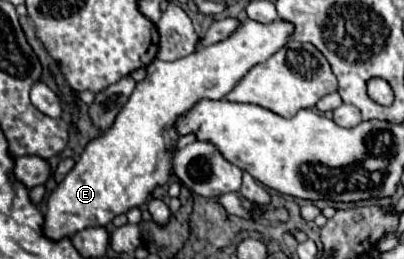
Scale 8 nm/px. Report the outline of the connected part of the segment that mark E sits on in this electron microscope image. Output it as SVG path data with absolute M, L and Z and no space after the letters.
M245 19L227 39L215 45L199 47L195 53L171 63L151 61L145 81L137 83L115 123L85 147L75 167L49 195L43 235L61 241L87 227L105 227L117 215L145 203L153 189L167 183L171 175L173 151L179 139L173 129L175 119L199 99L223 99L253 65L277 53L293 31L295 27L283 19L267 25Z

